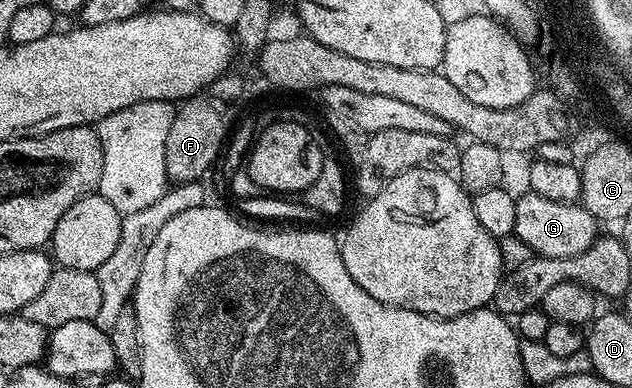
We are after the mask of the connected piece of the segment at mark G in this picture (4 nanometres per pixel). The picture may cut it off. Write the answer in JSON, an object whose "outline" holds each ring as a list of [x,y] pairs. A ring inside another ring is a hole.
{"outline":[[[532,192],[520,195],[515,204],[515,228],[513,233],[533,249],[534,255],[542,258],[570,258],[582,254],[599,236],[597,219],[585,207],[572,202],[547,200]]]}

